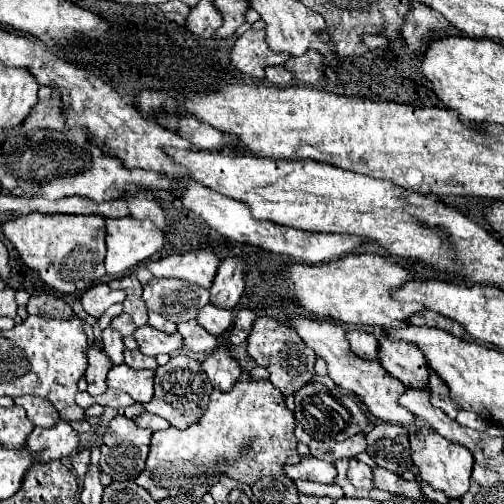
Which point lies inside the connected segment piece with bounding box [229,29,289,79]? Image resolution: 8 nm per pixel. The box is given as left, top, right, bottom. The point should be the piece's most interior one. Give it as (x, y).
(249, 53)

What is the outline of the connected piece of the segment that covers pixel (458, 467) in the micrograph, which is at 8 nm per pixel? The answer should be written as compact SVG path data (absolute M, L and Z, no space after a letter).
M421 431L417 437L411 439L411 451L415 467L419 469L419 477L429 483L435 491L443 491L447 499L463 499L469 491L471 469L473 469L473 455L455 443L449 443L435 431Z

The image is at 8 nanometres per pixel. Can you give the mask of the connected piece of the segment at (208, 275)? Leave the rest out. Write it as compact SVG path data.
M189 251L183 255L169 255L147 261L147 269L153 277L177 277L205 289L211 287L217 275L219 259L211 251Z

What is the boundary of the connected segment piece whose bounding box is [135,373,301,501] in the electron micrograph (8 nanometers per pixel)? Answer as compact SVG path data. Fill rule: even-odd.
M249 373L233 385L231 391L213 391L209 407L201 421L189 425L185 431L169 427L151 435L151 449L145 469L135 483L149 491L155 501L175 497L179 493L193 493L203 497L217 481L217 475L229 475L245 485L261 477L283 475L285 465L301 461L297 455L297 437L293 435L295 417L285 407L283 395L271 381L253 381Z

